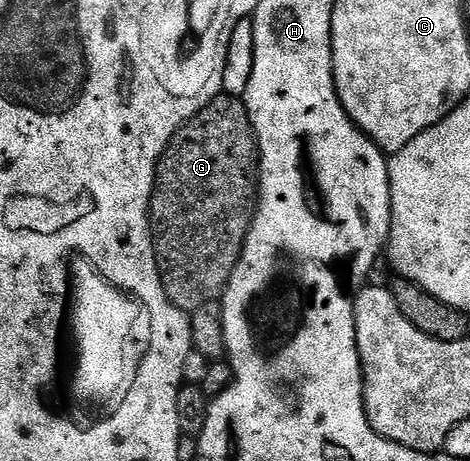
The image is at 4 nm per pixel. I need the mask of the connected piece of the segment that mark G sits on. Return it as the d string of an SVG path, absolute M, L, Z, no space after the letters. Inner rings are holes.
M219 94L207 108L202 108L172 138L166 147L166 153L158 160L158 169L154 175L154 193L150 199L150 233L154 236L154 251L158 253L158 270L162 273L162 285L166 297L175 306L183 310L193 310L213 300L221 301L232 270L242 256L242 247L246 241L248 230L254 224L254 210L258 206L258 182L260 179L260 161L258 159L258 135L250 121L250 111L246 108L245 99L236 96Z

